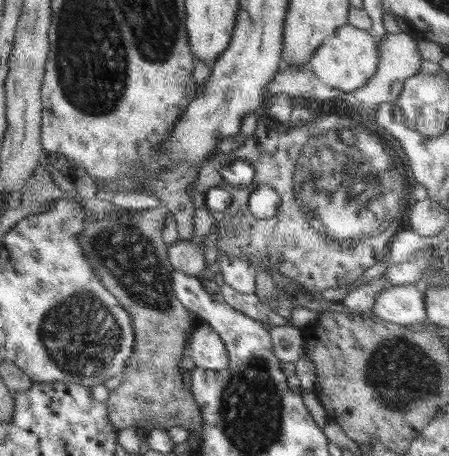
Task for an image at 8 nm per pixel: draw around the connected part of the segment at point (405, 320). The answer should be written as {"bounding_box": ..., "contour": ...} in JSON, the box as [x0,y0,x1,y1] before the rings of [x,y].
{"bounding_box":[370,284,427,325],"contour":[[[416,284],[385,288],[376,295],[370,312],[399,325],[416,325],[427,320],[424,289]]]}

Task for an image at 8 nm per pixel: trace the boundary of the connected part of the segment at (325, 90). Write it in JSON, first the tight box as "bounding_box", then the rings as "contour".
{"bounding_box":[267,67,344,100],"contour":[[[282,67],[267,84],[273,96],[286,95],[298,100],[310,97],[328,100],[338,98],[344,93],[339,88],[332,88],[320,82],[309,69],[300,70]]]}

